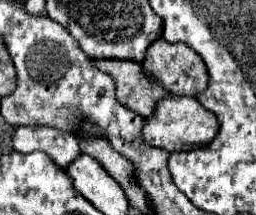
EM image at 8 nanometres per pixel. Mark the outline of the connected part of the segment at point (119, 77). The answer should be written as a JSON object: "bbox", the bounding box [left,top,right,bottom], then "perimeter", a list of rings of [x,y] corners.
{"bbox":[94,59,170,117],"perimeter":[[[96,59],[94,65],[114,79],[116,101],[120,101],[120,105],[124,105],[126,109],[130,109],[142,117],[150,117],[156,109],[156,103],[170,95],[164,87],[150,81],[144,75],[142,65],[136,61],[118,61],[118,59],[100,61],[100,59]]]}

